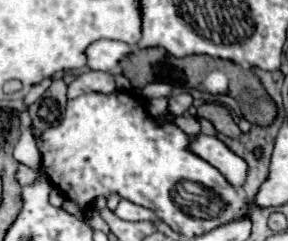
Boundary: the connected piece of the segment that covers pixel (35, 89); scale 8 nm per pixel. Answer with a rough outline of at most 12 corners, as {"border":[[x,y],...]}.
{"border":[[47,78],[34,85],[24,100],[29,106],[42,98],[52,79]]}

